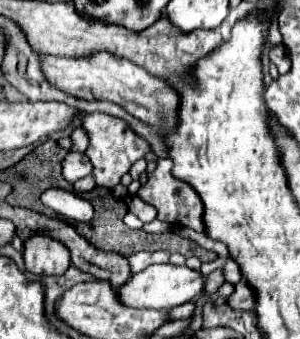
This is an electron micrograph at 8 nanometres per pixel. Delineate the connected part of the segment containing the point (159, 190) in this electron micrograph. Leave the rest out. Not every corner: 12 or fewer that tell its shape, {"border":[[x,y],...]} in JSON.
{"border":[[159,159],[137,197],[157,219],[205,231],[201,199]]}

